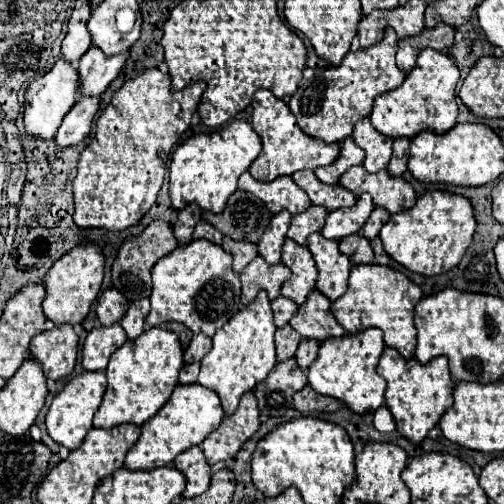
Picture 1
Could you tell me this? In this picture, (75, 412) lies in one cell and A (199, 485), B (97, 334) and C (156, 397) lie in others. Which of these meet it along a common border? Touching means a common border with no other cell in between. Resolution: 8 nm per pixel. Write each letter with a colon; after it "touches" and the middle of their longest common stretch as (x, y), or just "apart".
A: apart
B: touches (94, 371)
C: touches (102, 399)

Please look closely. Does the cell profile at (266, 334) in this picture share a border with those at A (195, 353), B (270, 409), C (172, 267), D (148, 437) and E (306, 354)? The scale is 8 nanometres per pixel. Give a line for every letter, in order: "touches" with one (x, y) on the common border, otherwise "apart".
A: touches (209, 351)
B: touches (265, 377)
C: touches (227, 321)
D: touches (213, 392)
E: apart

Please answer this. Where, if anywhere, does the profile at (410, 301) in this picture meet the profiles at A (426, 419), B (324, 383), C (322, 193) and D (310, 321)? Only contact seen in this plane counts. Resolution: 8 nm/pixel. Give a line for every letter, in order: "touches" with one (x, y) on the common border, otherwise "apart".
A: touches (399, 353)
B: touches (370, 327)
C: apart
D: touches (336, 319)

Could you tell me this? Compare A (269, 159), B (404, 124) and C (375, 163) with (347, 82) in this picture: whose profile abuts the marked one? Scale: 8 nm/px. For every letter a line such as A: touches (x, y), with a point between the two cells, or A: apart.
A: touches (304, 132)
B: touches (384, 93)
C: touches (356, 123)

